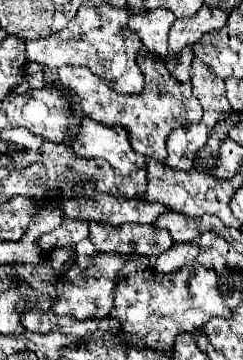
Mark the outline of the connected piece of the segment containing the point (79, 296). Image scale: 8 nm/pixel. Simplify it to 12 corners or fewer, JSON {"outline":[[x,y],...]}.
{"outline":[[78,243],[54,311],[80,321],[106,317],[114,277],[128,259]]}

